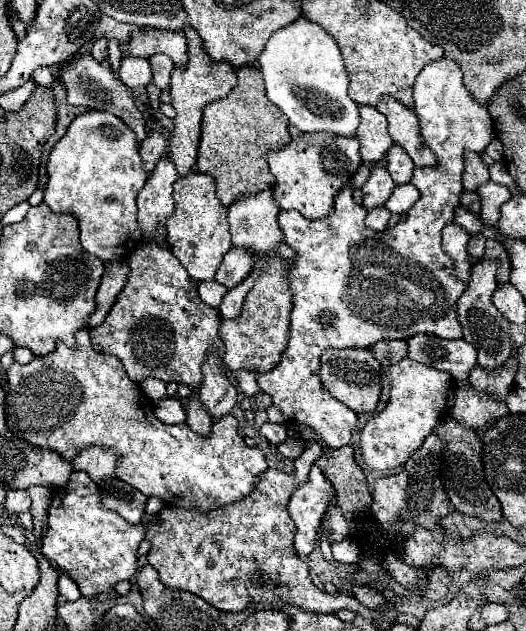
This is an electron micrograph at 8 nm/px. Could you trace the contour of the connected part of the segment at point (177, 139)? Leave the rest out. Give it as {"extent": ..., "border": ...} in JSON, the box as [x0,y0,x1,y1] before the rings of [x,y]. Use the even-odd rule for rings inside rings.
{"extent":[169,27,237,177],"border":[[[185,27],[183,29],[185,37],[187,37],[187,65],[185,67],[175,67],[171,73],[171,105],[177,111],[177,117],[173,119],[173,131],[169,133],[171,139],[171,157],[175,163],[177,173],[183,177],[183,173],[189,173],[191,167],[195,165],[197,159],[197,147],[199,147],[199,135],[201,135],[201,115],[203,109],[209,101],[217,101],[223,99],[235,85],[237,85],[237,69],[227,63],[227,61],[213,61],[205,49],[203,49],[203,41],[197,35],[197,31],[193,31],[193,27]]]}

